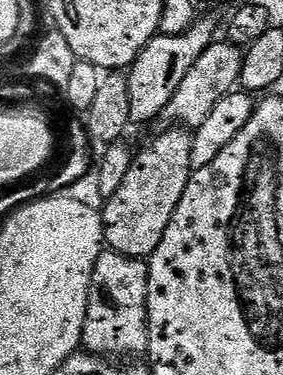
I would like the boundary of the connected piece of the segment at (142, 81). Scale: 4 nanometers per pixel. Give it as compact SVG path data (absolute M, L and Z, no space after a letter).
M201 16L182 35L157 35L152 42L136 56L136 61L127 70L130 87L130 119L138 127L143 121L152 121L163 114L164 108L174 99L174 91L186 79L190 67L198 60L198 55L210 47L216 33L216 21L212 17Z

